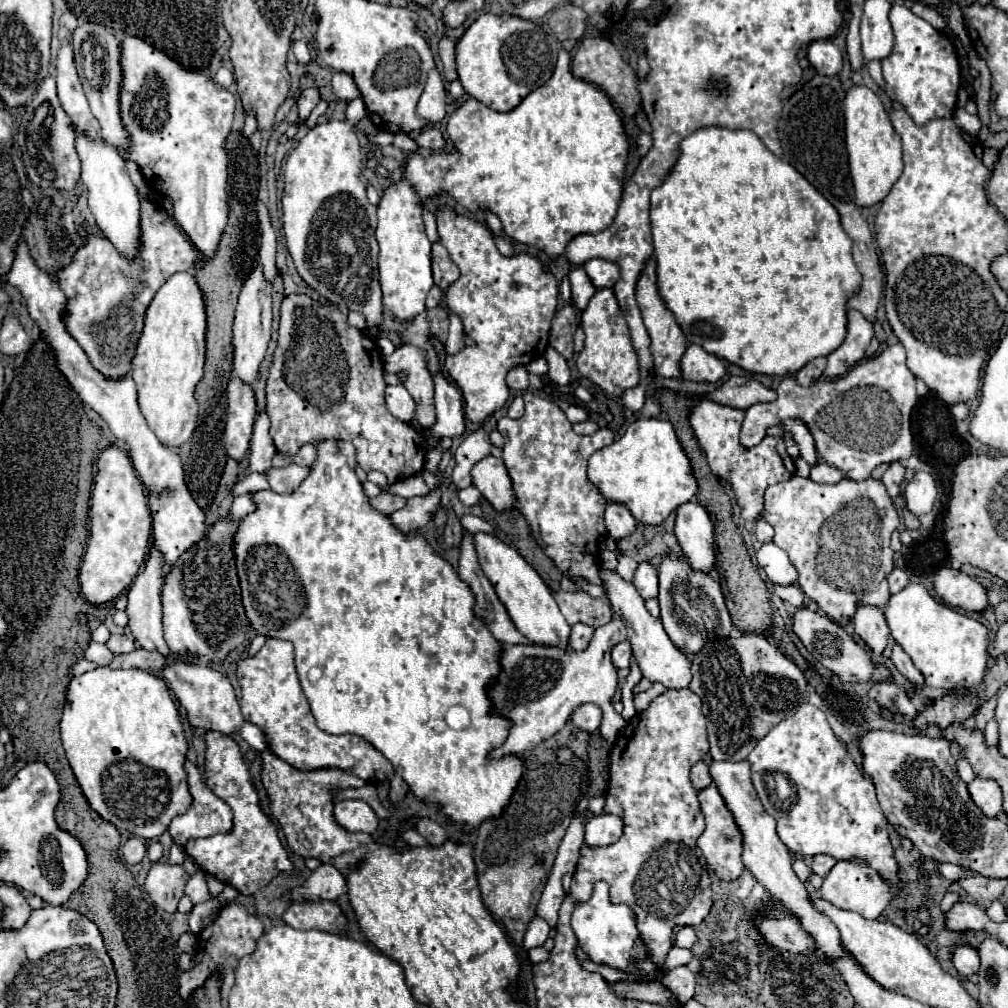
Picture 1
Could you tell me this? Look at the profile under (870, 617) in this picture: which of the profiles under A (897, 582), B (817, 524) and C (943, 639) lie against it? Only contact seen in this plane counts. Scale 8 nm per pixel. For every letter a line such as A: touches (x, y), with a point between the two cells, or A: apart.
A: apart
B: touches (865, 604)
C: touches (886, 622)

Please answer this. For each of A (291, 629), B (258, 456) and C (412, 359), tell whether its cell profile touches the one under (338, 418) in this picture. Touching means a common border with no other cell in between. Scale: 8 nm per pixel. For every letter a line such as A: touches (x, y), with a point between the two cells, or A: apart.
A: touches (335, 440)
B: touches (268, 431)
C: touches (382, 364)

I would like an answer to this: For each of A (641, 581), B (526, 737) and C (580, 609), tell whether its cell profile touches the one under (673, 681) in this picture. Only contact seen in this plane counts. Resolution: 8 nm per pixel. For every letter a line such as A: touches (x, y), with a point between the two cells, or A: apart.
A: touches (638, 592)
B: touches (623, 625)
C: touches (609, 605)

